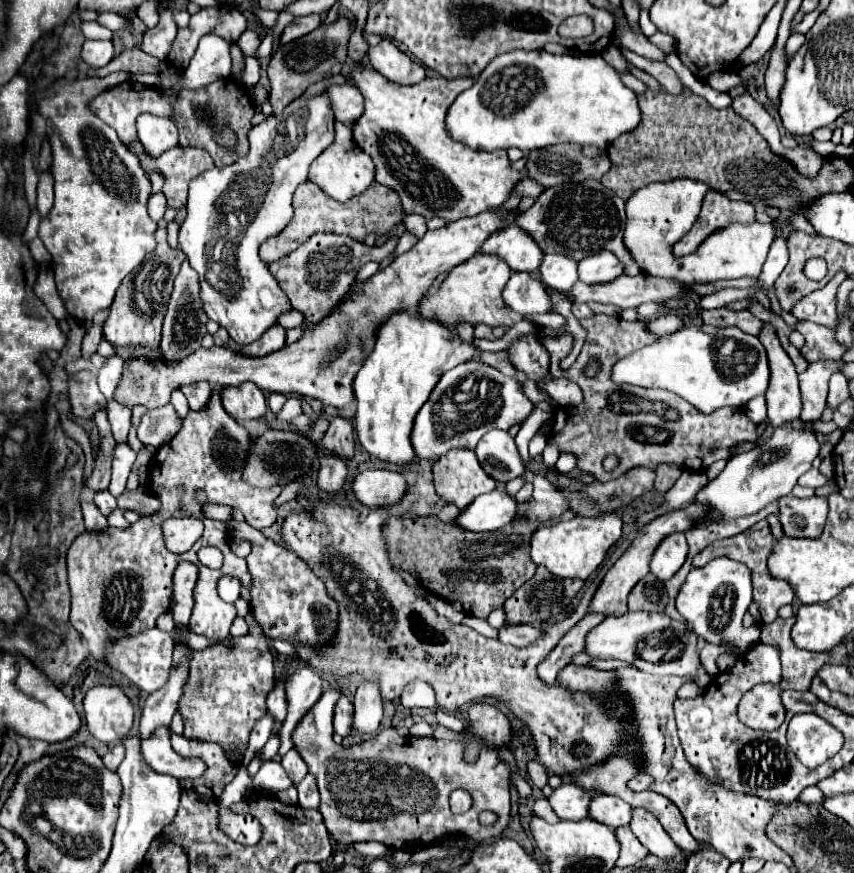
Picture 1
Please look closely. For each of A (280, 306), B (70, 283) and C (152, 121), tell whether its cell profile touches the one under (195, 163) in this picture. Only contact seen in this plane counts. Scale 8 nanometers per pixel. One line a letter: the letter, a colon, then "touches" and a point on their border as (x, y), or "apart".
A: touches (192, 180)
B: touches (137, 158)
C: touches (152, 155)

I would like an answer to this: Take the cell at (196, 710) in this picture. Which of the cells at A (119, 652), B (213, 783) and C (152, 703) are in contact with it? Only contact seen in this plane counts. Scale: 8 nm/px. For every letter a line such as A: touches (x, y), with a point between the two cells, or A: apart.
A: touches (172, 653)
B: touches (215, 744)
C: touches (187, 677)

